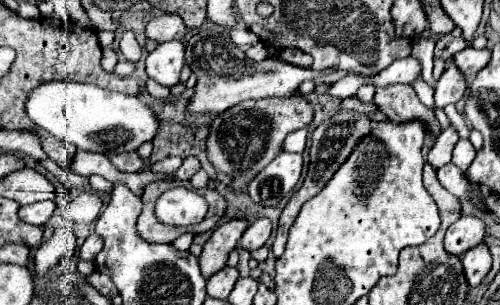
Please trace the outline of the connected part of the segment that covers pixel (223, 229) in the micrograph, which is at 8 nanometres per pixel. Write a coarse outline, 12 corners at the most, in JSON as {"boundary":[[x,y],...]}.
{"boundary":[[230,220],[212,232],[198,256],[200,272],[210,278],[226,266],[246,220]]}

